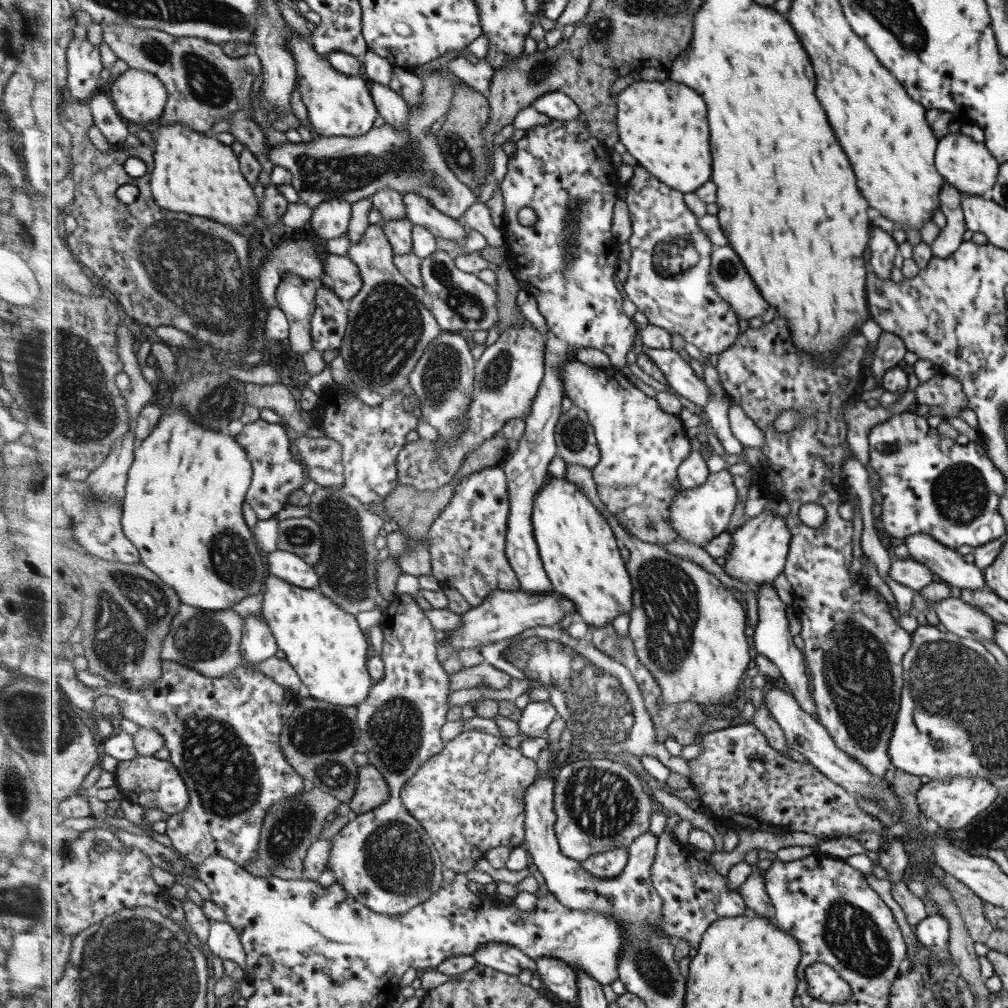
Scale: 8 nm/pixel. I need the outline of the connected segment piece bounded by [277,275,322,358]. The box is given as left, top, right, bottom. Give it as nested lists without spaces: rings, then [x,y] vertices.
[[[288,275],[285,279],[279,281],[277,292],[278,307],[281,308],[287,316],[290,323],[290,346],[302,358],[307,354],[307,350],[314,348],[312,335],[312,321],[316,306],[316,293],[322,282],[309,281],[301,279],[296,275]]]

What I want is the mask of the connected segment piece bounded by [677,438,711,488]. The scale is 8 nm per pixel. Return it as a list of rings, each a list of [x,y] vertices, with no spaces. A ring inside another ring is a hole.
[[[693,438],[691,446],[693,446],[691,456],[677,470],[677,479],[682,488],[699,488],[699,486],[703,486],[711,473],[706,458],[701,454],[701,443]]]

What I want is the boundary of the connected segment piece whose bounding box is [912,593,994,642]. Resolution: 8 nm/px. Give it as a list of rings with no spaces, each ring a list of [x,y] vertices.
[[[921,594],[913,595],[912,606],[925,614],[925,609],[933,609],[938,622],[945,626],[946,630],[961,638],[969,638],[974,641],[993,640],[993,619],[960,597],[947,597],[935,604],[925,602]]]

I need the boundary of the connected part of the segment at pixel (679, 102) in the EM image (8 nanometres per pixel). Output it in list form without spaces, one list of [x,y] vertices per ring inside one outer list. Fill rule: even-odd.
[[[670,79],[664,81],[634,81],[627,88],[617,94],[618,128],[620,129],[620,142],[626,150],[635,156],[641,166],[649,168],[659,180],[681,192],[697,192],[704,184],[712,180],[713,154],[709,144],[709,120],[707,120],[707,104],[705,100],[689,86],[681,86],[679,94],[673,94],[675,90],[671,84],[679,86],[679,82]]]

